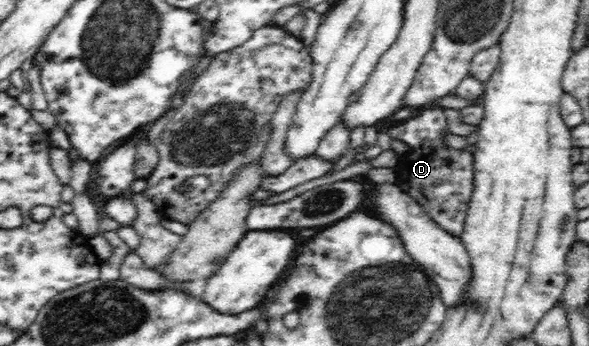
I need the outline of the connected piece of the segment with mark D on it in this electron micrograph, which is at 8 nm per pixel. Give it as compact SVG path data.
M426 106L419 115L399 122L387 133L392 139L398 139L409 147L406 154L398 155L397 166L394 167L397 186L423 205L428 215L442 229L455 236L462 235L468 203L474 189L474 156L465 149L454 149L444 144L444 137L449 133L444 109Z

